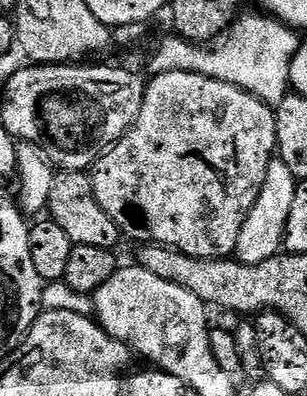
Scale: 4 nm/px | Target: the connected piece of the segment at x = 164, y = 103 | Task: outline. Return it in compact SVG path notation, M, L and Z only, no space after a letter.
M168 71L162 75L152 76L145 84L143 107L139 109L136 121L131 125L128 133L117 143L114 143L91 168L91 178L95 197L99 205L103 205L103 213L115 221L122 236L138 239L138 244L158 243L164 247L174 247L179 253L187 253L187 257L196 259L227 259L237 250L239 229L243 229L243 221L247 213L255 205L259 197L259 189L263 189L263 181L267 175L267 165L275 158L277 151L277 117L274 108L268 107L261 100L244 91L242 87L231 85L227 81L212 79L199 73L190 71Z

